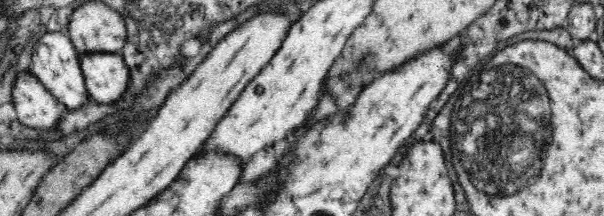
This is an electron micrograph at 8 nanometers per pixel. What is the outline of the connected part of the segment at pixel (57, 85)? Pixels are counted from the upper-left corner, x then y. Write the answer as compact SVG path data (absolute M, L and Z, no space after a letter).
M47 32L42 34L36 44L32 46L32 68L30 72L36 76L36 79L42 83L52 94L54 98L58 98L67 108L76 110L81 108L88 100L89 96L84 87L84 76L82 75L80 65L78 64L78 54L70 37L67 33Z

